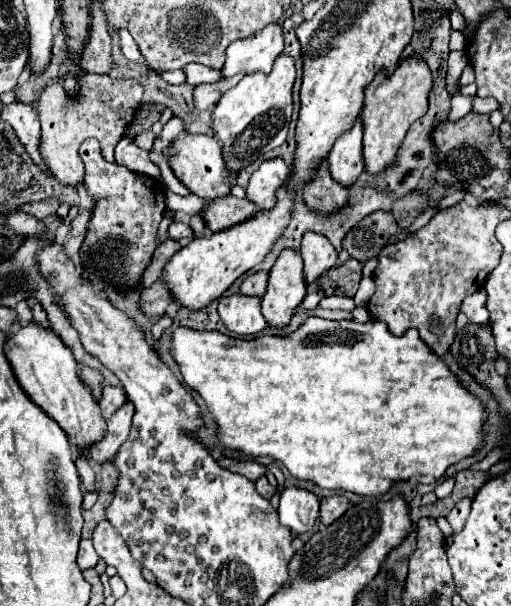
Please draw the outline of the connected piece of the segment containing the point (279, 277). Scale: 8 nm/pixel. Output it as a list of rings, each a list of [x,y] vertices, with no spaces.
[[[283,250],[269,272],[269,286],[261,298],[263,316],[271,328],[285,328],[295,308],[307,296],[303,260],[295,250]]]

